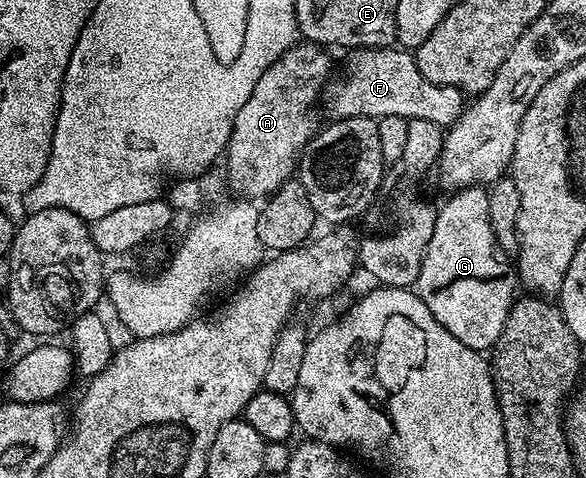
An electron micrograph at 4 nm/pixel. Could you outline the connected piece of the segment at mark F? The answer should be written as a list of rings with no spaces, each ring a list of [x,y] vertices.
[[[398,46],[355,48],[347,56],[350,57],[346,60],[342,77],[336,84],[329,85],[324,96],[324,104],[330,107],[329,115],[333,119],[403,116],[405,120],[434,122],[446,130],[460,118],[464,107],[464,93],[452,86],[428,82],[428,78],[420,74],[409,51]]]

